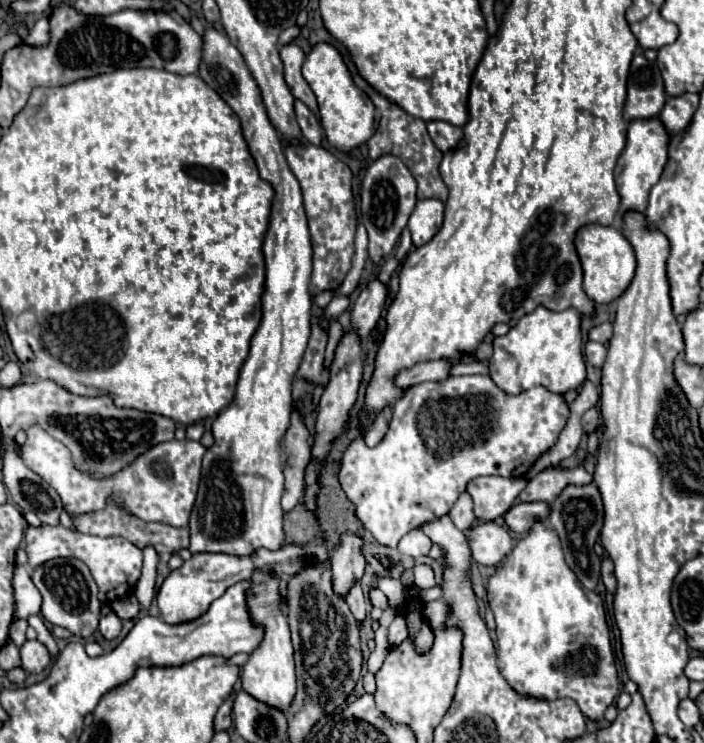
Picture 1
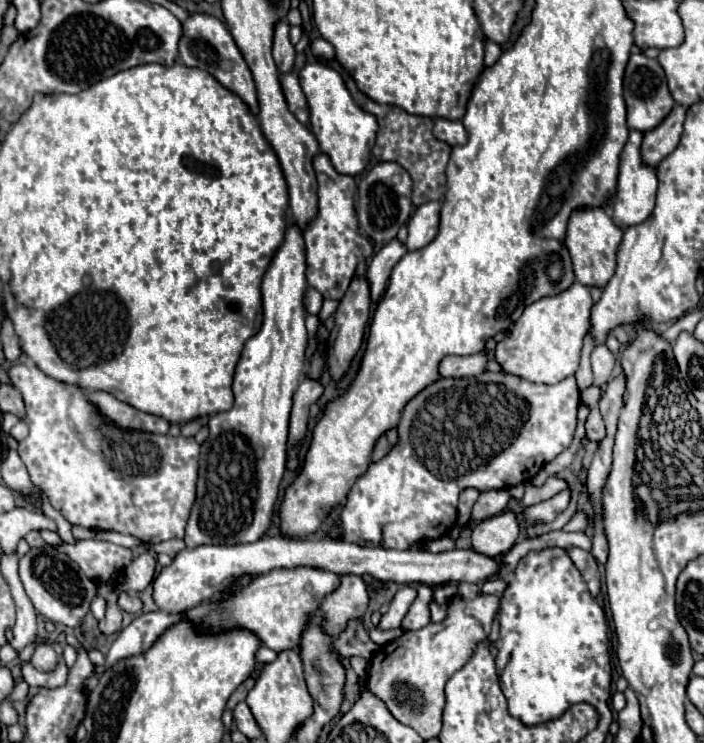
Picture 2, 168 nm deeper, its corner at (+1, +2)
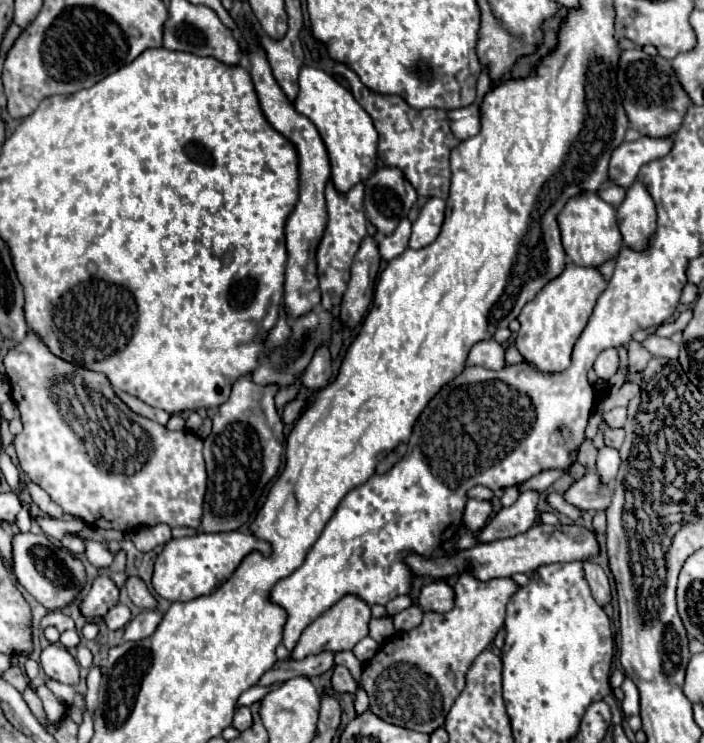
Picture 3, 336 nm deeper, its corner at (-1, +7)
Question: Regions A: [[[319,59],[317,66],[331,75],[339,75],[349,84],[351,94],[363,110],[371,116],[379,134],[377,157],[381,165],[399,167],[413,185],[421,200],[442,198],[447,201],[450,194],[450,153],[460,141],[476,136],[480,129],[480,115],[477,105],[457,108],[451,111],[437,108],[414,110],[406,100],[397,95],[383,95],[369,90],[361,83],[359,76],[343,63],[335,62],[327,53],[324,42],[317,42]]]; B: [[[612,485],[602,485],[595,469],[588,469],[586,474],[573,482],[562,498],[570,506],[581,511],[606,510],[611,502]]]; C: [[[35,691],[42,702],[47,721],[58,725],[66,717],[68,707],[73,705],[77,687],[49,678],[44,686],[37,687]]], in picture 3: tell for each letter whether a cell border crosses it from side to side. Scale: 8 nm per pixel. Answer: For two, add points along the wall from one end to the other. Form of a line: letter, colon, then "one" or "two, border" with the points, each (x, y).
A: two, border (448, 111), (447, 121), (450, 131), (459, 141)
B: one
C: two, border (44, 685), (56, 696), (67, 707)

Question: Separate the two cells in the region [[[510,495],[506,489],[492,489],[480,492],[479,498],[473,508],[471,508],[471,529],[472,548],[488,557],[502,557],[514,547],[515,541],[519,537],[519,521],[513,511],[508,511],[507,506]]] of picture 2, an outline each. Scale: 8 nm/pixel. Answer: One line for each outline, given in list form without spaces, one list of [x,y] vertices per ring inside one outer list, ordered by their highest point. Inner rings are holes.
[[[492,489],[480,492],[479,498],[471,508],[471,524],[476,524],[507,510],[510,495],[506,489]]]
[[[505,510],[471,525],[472,548],[488,557],[502,557],[514,547],[519,537],[519,521],[513,511]]]

